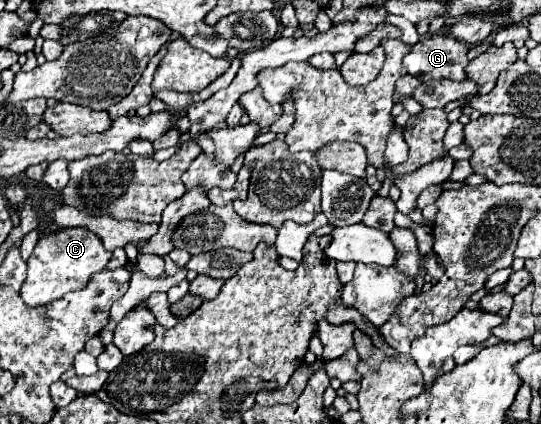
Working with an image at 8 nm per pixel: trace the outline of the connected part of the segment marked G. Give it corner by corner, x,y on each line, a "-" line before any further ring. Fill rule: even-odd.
425,35
421,41
405,55
403,65
407,73
419,81
439,81
439,79
465,79
465,67
469,47
447,35

